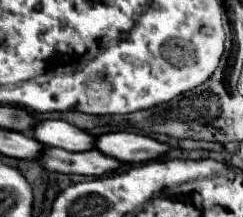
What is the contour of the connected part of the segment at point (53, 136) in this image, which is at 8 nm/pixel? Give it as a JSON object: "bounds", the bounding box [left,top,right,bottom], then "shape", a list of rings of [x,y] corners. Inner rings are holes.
{"bounds":[32,119,94,151],"shape":[[[48,119],[48,121],[40,121],[34,129],[32,129],[32,137],[48,147],[60,147],[66,151],[92,151],[94,149],[94,139],[92,135],[80,131],[78,127],[60,121],[60,119]]]}

